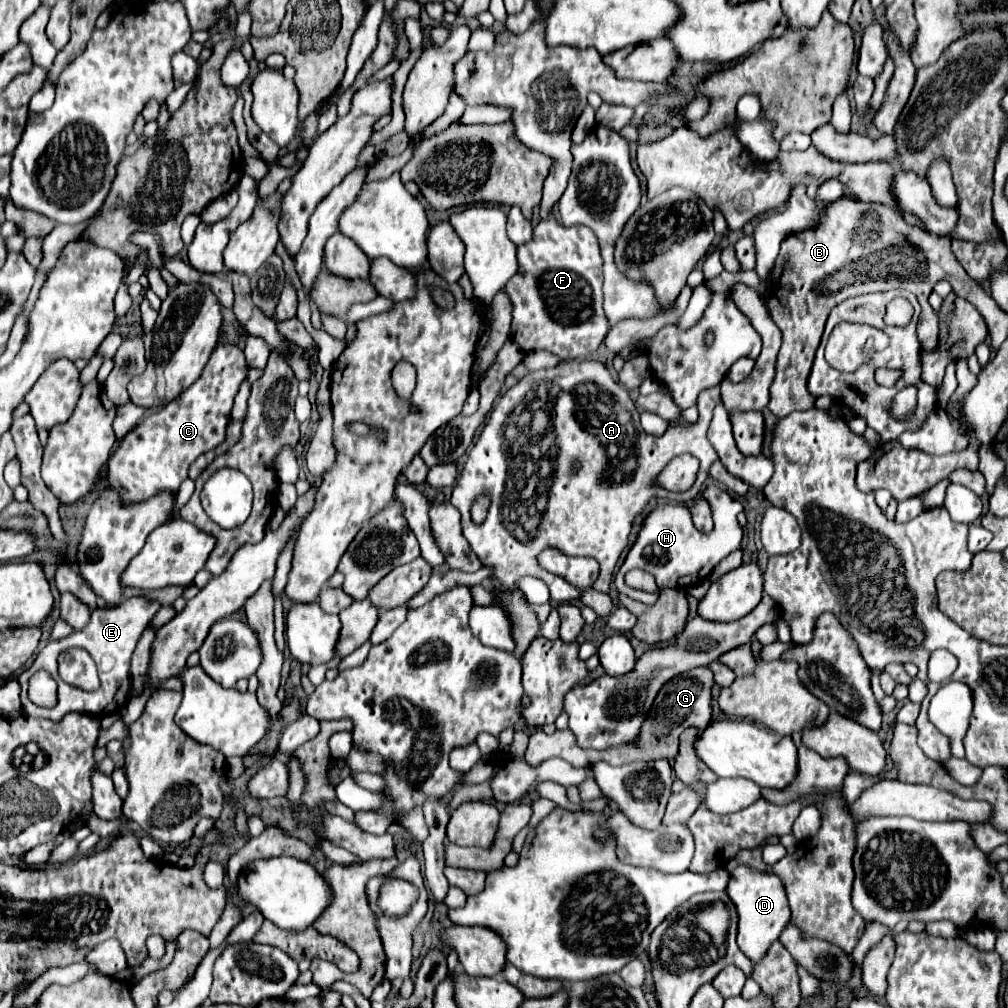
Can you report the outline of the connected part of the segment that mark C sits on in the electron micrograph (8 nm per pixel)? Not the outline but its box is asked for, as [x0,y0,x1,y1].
[108,343,249,502]

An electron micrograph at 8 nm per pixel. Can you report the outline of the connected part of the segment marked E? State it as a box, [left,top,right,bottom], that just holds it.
[18,596,160,722]

